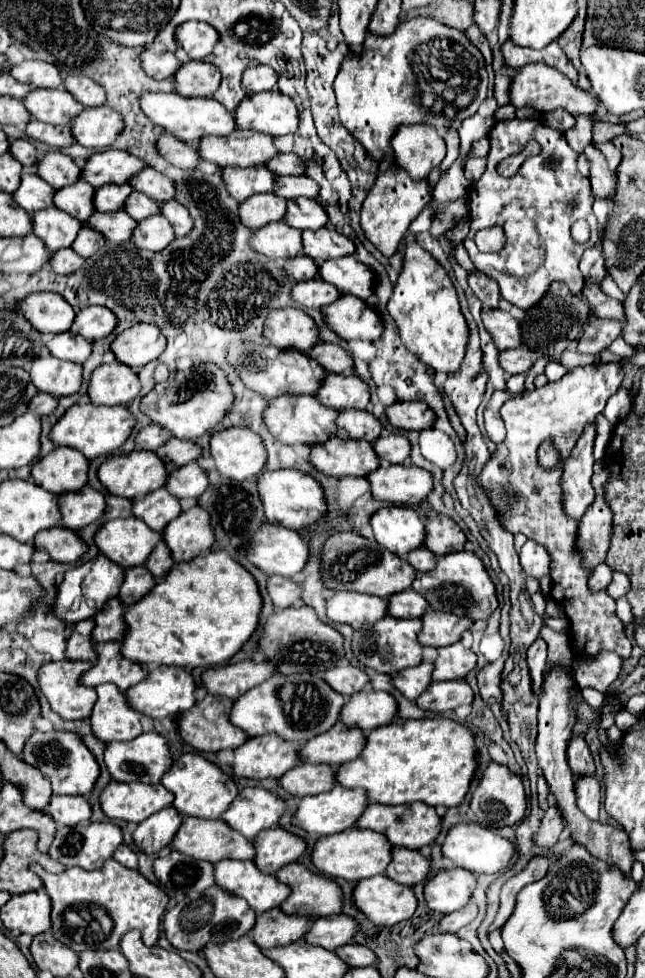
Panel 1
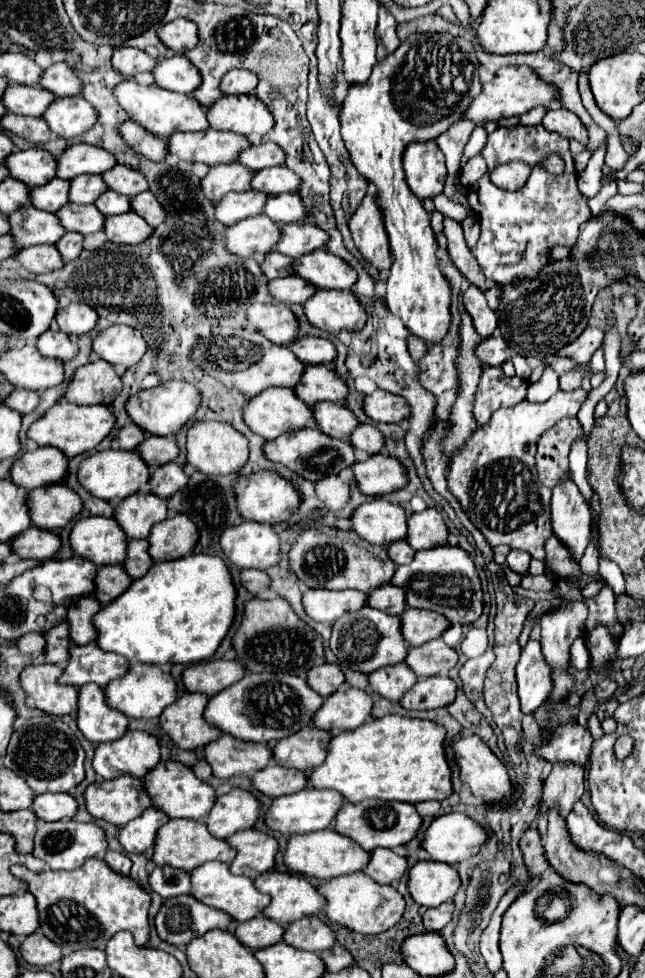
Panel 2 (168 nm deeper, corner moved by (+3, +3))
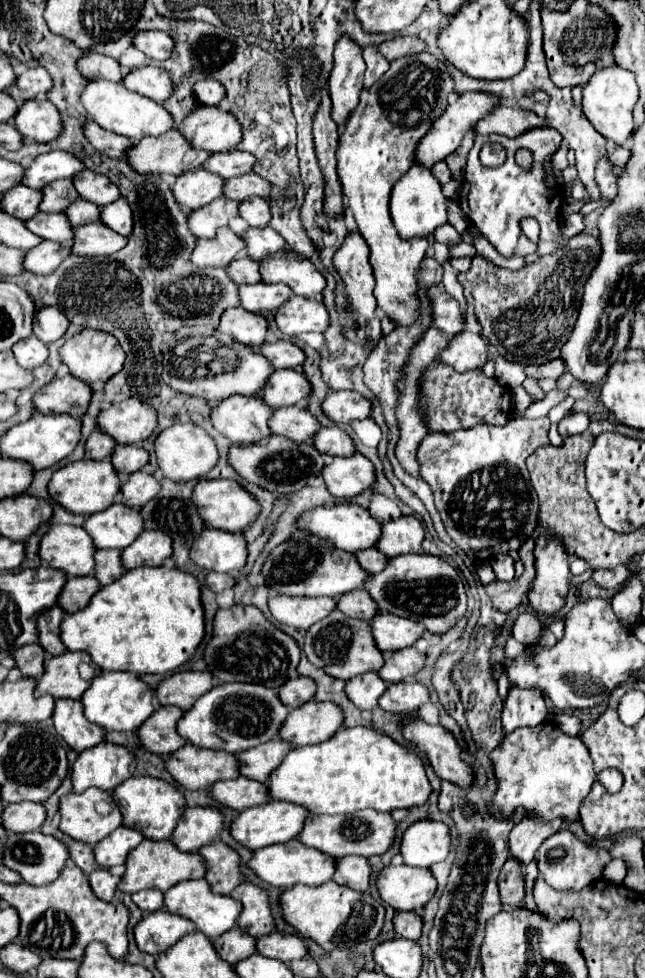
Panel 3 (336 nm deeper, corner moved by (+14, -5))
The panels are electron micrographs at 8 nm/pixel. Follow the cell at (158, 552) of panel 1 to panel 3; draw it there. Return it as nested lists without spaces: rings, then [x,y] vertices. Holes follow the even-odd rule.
[[[96,550],[94,554],[94,578],[100,586],[112,584],[122,574],[120,550]]]

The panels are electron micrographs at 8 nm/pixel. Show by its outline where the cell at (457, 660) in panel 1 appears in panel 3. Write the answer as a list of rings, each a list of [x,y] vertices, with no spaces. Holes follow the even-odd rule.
[[[402,648],[398,652],[392,652],[386,662],[384,668],[380,668],[380,678],[384,678],[388,684],[400,682],[400,680],[410,680],[416,672],[420,672],[424,668],[426,662],[426,654],[418,652],[416,648]]]

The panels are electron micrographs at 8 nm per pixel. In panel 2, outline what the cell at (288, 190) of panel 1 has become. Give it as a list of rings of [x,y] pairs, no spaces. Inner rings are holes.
[[[285,166],[259,170],[251,182],[253,190],[265,194],[281,194],[281,192],[299,192],[299,176]]]

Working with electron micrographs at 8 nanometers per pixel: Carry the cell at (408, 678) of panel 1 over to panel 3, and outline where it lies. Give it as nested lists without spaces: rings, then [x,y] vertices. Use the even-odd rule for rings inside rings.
[[[368,672],[364,676],[354,676],[346,682],[346,696],[360,710],[372,710],[378,706],[378,698],[384,694],[388,684],[376,674]]]

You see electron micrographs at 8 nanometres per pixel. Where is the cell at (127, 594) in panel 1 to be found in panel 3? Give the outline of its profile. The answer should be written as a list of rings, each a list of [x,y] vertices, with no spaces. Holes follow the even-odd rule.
[[[78,576],[78,578],[68,578],[64,584],[64,592],[60,596],[60,608],[66,614],[74,614],[78,610],[82,610],[90,598],[94,596],[94,592],[98,590],[98,582],[92,576]]]

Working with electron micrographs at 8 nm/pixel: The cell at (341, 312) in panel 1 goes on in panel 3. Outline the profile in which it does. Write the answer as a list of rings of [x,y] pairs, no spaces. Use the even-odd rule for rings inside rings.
[[[292,296],[288,302],[284,302],[274,316],[278,328],[286,336],[298,336],[302,332],[324,332],[330,318],[322,302],[302,298],[302,296]]]

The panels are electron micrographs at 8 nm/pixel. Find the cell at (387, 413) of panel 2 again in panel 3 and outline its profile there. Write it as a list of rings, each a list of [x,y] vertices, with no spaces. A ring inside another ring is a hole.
[[[342,390],[326,396],[322,404],[322,412],[334,422],[352,422],[370,418],[370,402],[362,398],[358,392]]]

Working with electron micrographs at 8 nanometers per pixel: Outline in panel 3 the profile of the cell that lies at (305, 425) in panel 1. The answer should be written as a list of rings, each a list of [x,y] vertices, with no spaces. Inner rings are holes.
[[[228,396],[212,408],[212,426],[230,442],[252,444],[270,436],[268,420],[272,408],[268,408],[262,396]]]

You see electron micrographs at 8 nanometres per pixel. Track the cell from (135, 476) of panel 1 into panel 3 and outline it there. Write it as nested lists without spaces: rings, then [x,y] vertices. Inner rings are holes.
[[[86,458],[86,460],[72,462],[72,464],[66,464],[64,468],[56,470],[52,480],[48,482],[48,492],[68,512],[90,516],[92,512],[100,512],[114,504],[114,496],[120,492],[120,480],[108,460],[96,462],[96,460]]]

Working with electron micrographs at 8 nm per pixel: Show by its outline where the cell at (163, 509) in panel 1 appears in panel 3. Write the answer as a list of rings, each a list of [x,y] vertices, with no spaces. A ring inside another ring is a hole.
[[[112,504],[102,512],[92,514],[82,528],[90,534],[94,548],[126,548],[144,530],[142,516],[136,508],[124,504]]]

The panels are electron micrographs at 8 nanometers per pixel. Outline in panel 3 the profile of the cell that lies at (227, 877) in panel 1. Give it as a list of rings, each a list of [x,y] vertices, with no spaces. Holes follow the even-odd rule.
[[[202,878],[200,880],[186,880],[186,882],[180,882],[180,884],[172,886],[170,890],[166,890],[164,892],[164,906],[168,912],[192,920],[196,924],[196,930],[202,932],[210,940],[218,938],[220,934],[234,928],[238,914],[240,914],[240,902],[236,902],[230,896],[212,894],[208,888],[208,882]]]

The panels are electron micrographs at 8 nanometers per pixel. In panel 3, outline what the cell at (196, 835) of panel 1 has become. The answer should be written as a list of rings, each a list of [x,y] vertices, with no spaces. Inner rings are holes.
[[[142,840],[142,844],[132,850],[128,854],[126,860],[126,872],[120,878],[118,890],[124,894],[134,894],[146,888],[158,888],[158,890],[168,890],[174,884],[182,882],[182,880],[190,880],[190,878],[204,878],[206,866],[202,862],[202,858],[194,852],[194,854],[184,854],[178,848],[174,848],[174,844],[170,840],[160,840],[160,842],[152,842],[152,840]]]

